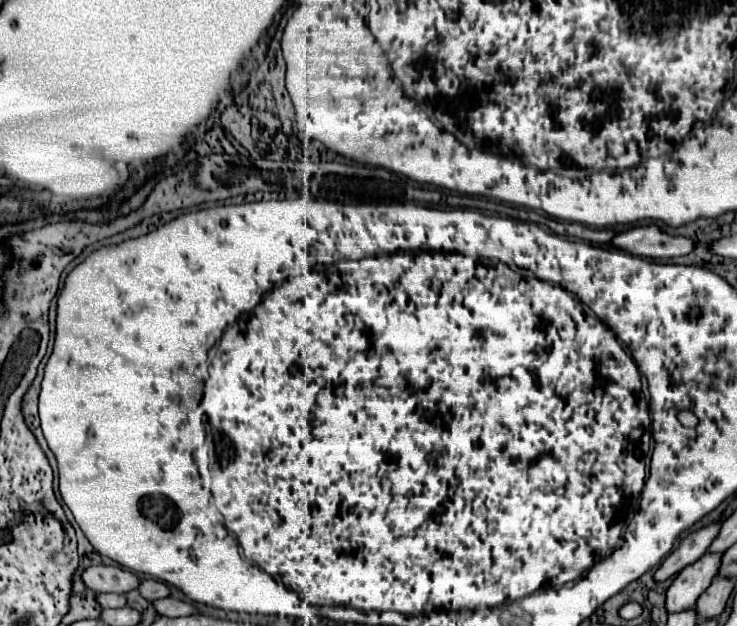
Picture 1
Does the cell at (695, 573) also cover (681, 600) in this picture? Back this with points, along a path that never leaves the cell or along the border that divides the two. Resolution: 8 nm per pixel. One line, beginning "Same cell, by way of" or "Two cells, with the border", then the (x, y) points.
Same cell, by way of (686, 586)

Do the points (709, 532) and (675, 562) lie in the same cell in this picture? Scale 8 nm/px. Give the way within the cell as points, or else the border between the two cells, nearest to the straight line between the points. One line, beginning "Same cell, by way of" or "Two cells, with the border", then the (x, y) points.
Same cell, by way of (678, 564)

